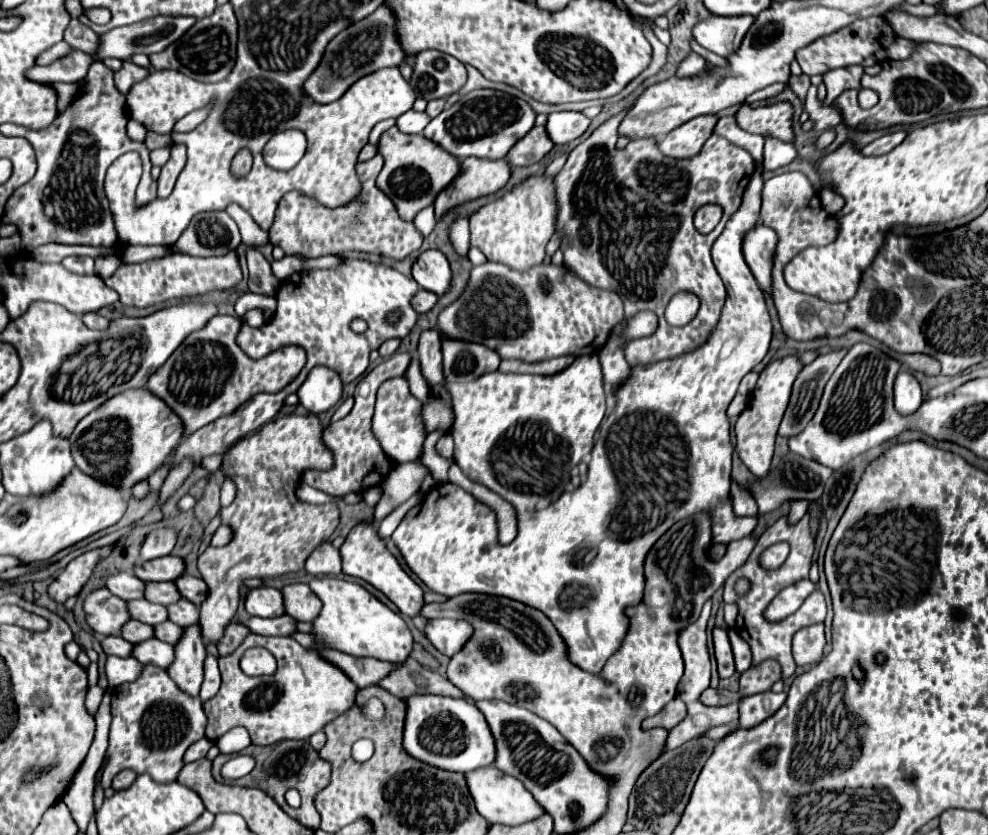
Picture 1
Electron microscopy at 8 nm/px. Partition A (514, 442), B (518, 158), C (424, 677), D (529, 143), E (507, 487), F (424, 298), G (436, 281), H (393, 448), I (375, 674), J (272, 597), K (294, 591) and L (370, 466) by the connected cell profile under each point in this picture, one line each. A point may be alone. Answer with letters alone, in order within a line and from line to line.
A E
B D
C
F
G
H
I
J
K
L

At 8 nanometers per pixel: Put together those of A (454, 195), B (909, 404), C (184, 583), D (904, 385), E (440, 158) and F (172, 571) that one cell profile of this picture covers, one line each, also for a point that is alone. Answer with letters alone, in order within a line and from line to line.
A
B D
C
E
F

